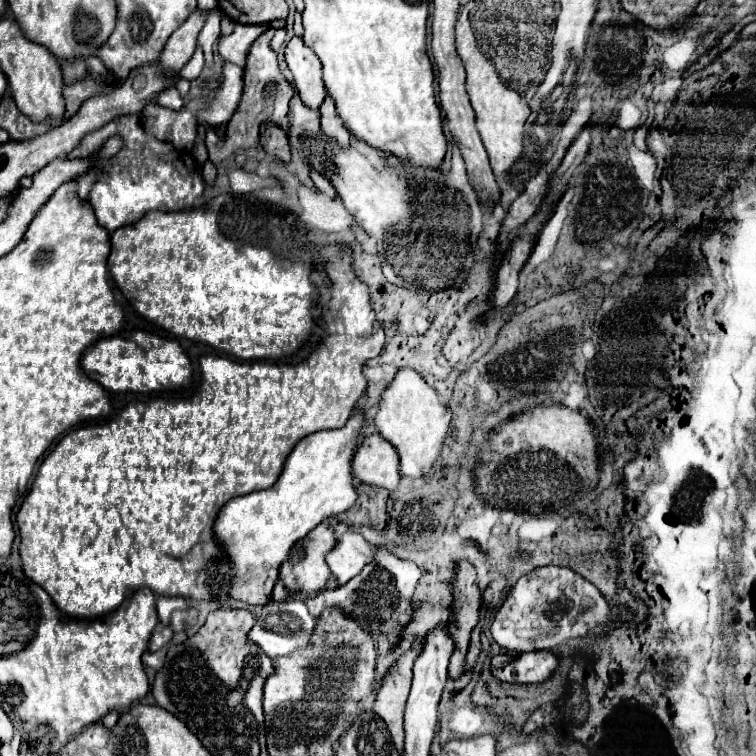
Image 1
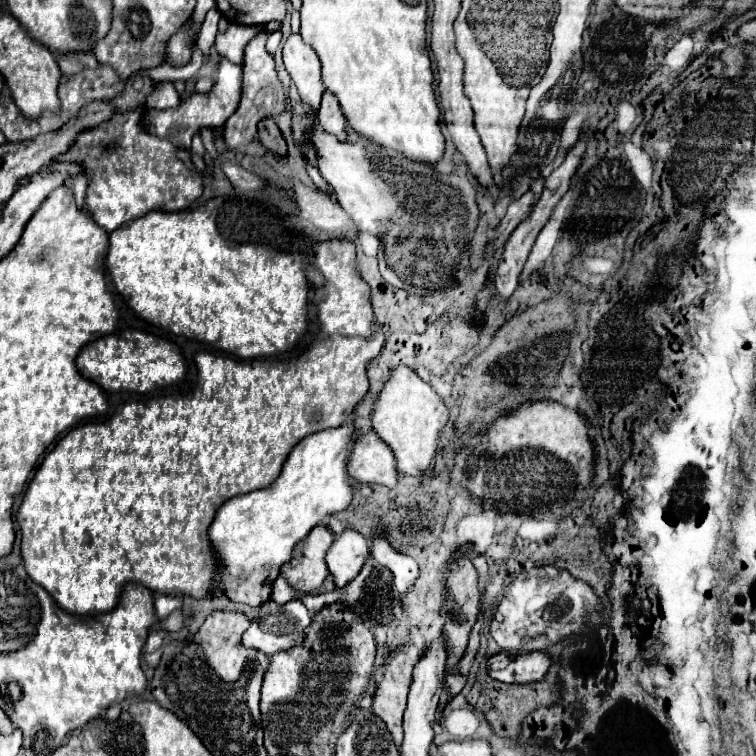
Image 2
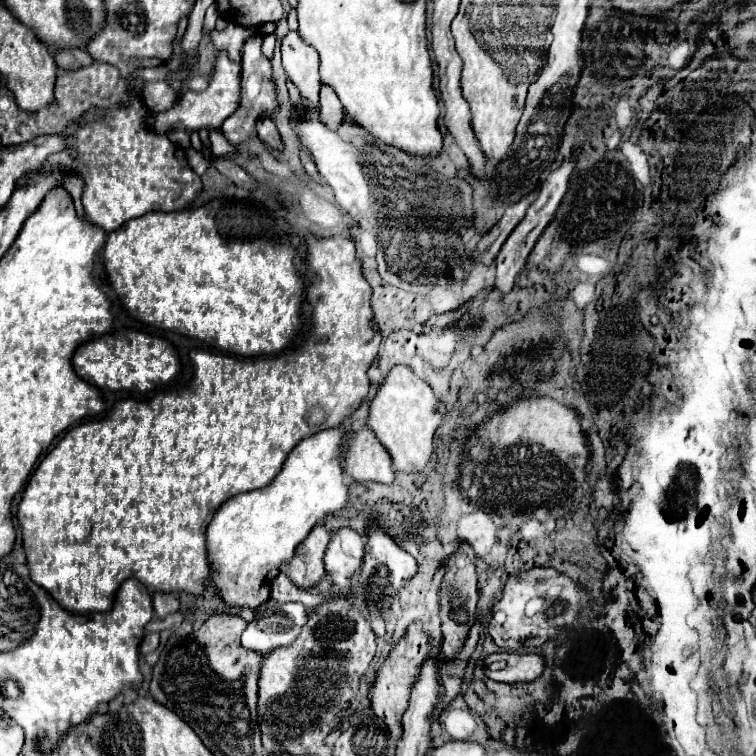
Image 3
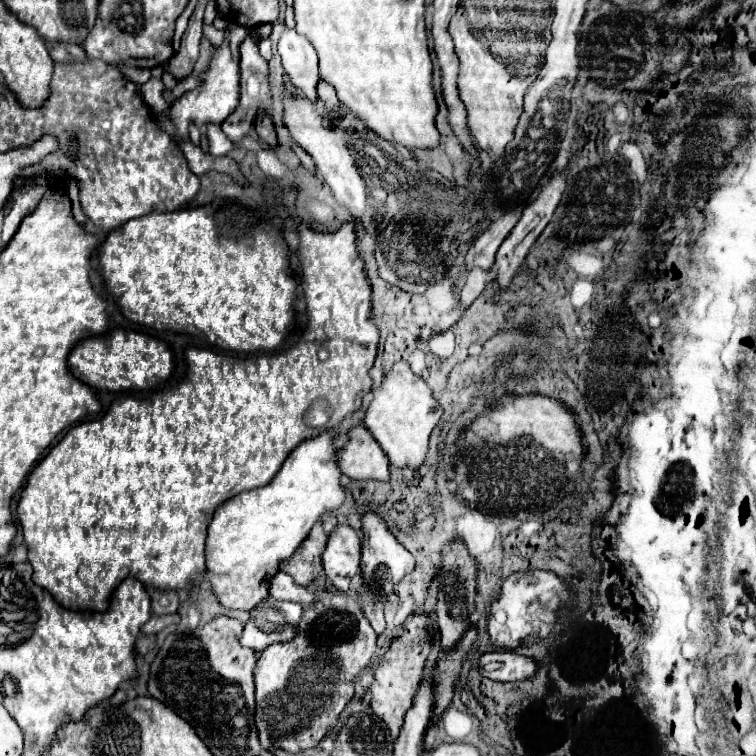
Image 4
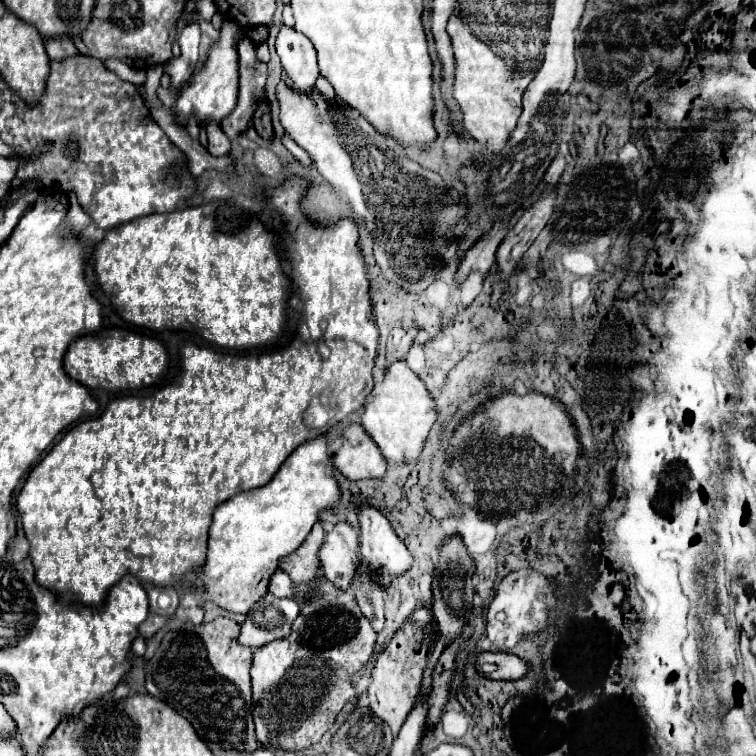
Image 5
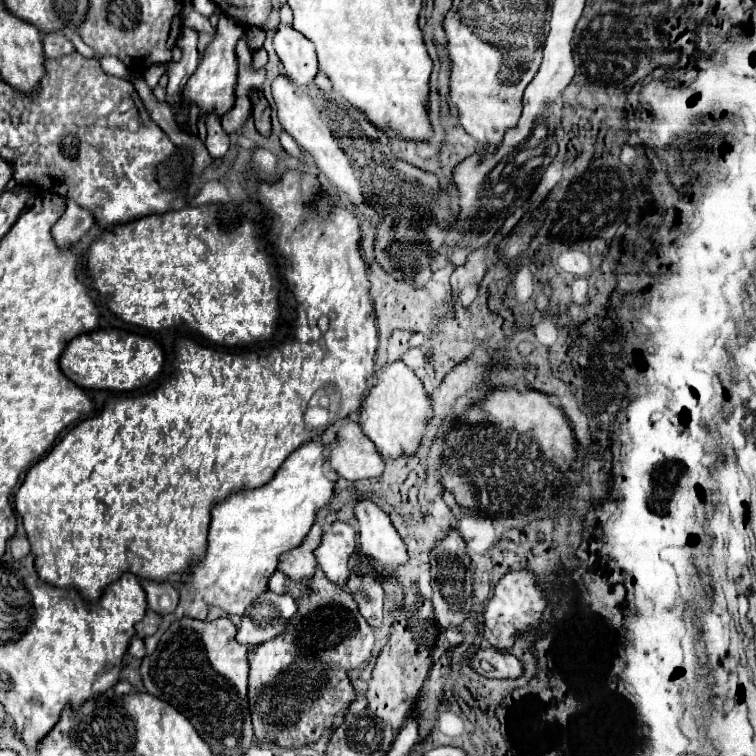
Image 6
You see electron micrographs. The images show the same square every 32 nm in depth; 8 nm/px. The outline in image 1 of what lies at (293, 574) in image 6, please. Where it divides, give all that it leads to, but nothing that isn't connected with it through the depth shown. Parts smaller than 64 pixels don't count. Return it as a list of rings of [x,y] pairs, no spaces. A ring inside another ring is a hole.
[[[322,522],[320,526],[316,526],[308,536],[304,536],[302,540],[298,540],[292,546],[290,558],[280,566],[280,580],[284,582],[286,590],[290,594],[302,594],[306,598],[316,596],[320,590],[326,588],[326,584],[332,580],[332,572],[326,564],[326,554],[336,546],[336,536],[332,532],[332,528]]]

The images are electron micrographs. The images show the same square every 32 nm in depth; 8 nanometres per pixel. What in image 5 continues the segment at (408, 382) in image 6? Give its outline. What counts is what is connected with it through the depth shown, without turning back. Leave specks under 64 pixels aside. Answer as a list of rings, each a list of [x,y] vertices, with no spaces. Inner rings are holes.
[[[394,362],[384,372],[384,380],[372,388],[366,412],[362,416],[362,426],[378,444],[388,462],[414,464],[420,462],[428,432],[436,420],[436,402],[426,384],[408,368],[406,362]]]

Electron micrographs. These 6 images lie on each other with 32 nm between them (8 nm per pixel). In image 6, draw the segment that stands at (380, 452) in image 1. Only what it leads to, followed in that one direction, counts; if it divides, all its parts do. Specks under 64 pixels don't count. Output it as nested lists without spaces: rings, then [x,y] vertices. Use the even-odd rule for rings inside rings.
[[[346,422],[338,430],[338,446],[328,456],[330,466],[346,480],[378,478],[384,474],[384,460],[360,424]]]

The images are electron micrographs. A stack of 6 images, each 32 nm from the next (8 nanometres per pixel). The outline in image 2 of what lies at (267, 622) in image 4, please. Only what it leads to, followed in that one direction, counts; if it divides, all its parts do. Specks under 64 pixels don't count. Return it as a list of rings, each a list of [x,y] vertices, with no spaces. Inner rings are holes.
[[[268,600],[262,604],[260,616],[244,634],[244,644],[260,648],[266,656],[288,652],[288,648],[304,642],[304,630],[310,624],[312,616],[302,600],[290,600],[286,604]]]

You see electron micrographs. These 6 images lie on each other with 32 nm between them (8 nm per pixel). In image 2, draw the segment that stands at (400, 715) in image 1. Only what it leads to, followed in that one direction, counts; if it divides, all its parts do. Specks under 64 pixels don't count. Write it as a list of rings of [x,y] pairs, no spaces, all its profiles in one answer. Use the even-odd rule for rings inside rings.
[[[412,630],[410,632],[410,640],[408,640],[408,646],[406,648],[398,648],[394,660],[386,666],[384,670],[384,676],[382,680],[378,682],[378,688],[374,692],[374,706],[372,710],[382,716],[382,720],[386,722],[396,746],[400,746],[400,740],[404,738],[404,732],[402,732],[402,714],[404,714],[404,708],[406,708],[406,698],[408,698],[408,690],[410,690],[410,684],[412,684],[412,668],[414,664],[418,662],[418,658],[424,654],[426,650],[426,638],[418,632],[418,630]]]

